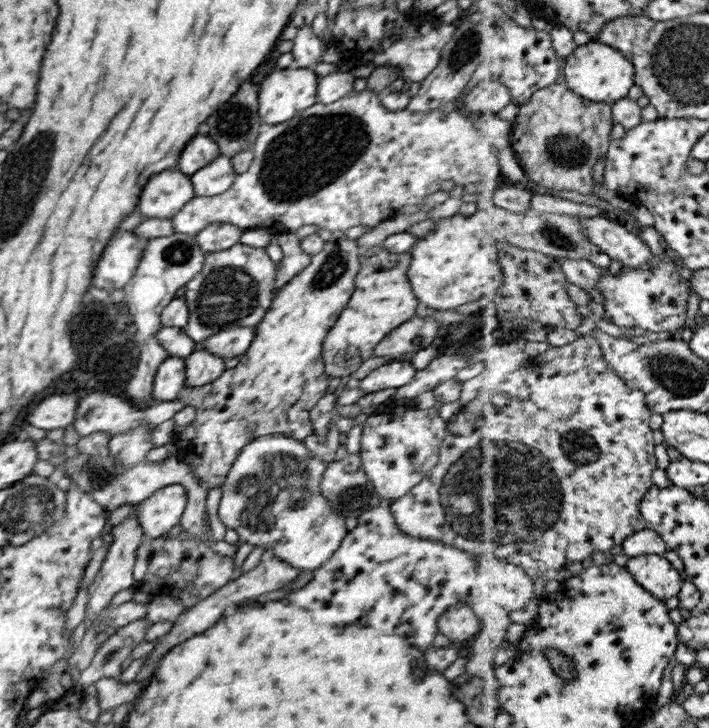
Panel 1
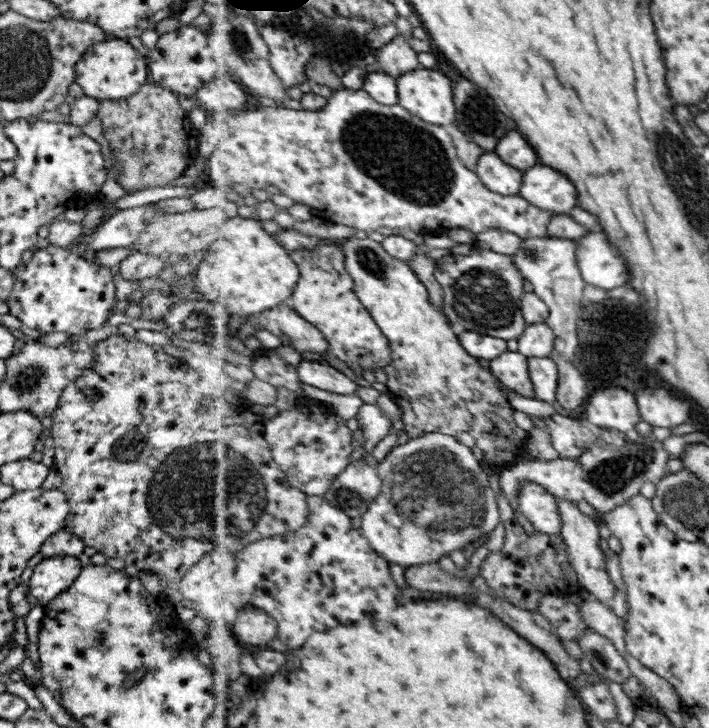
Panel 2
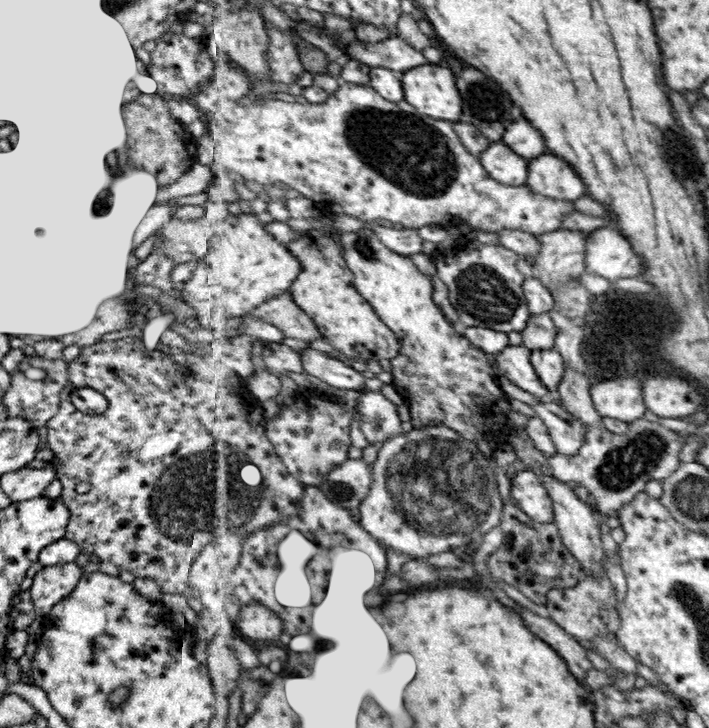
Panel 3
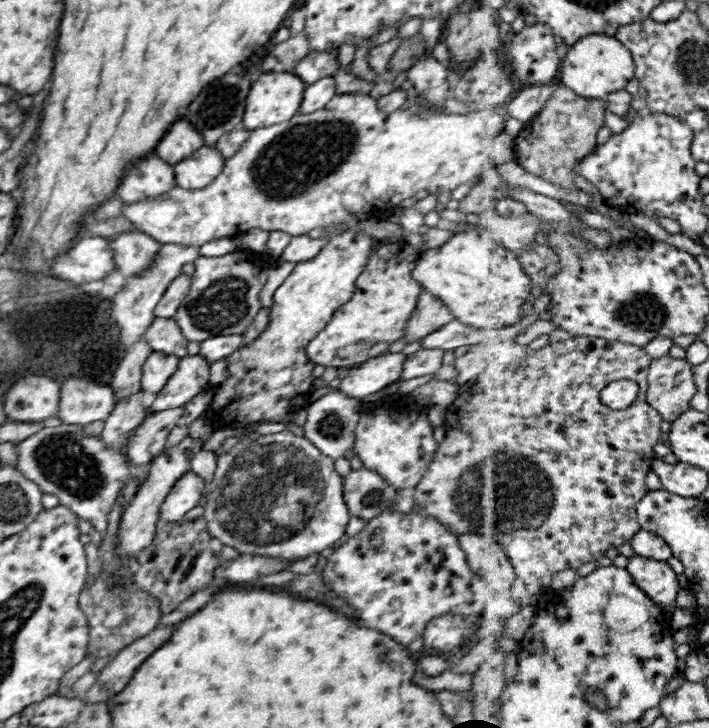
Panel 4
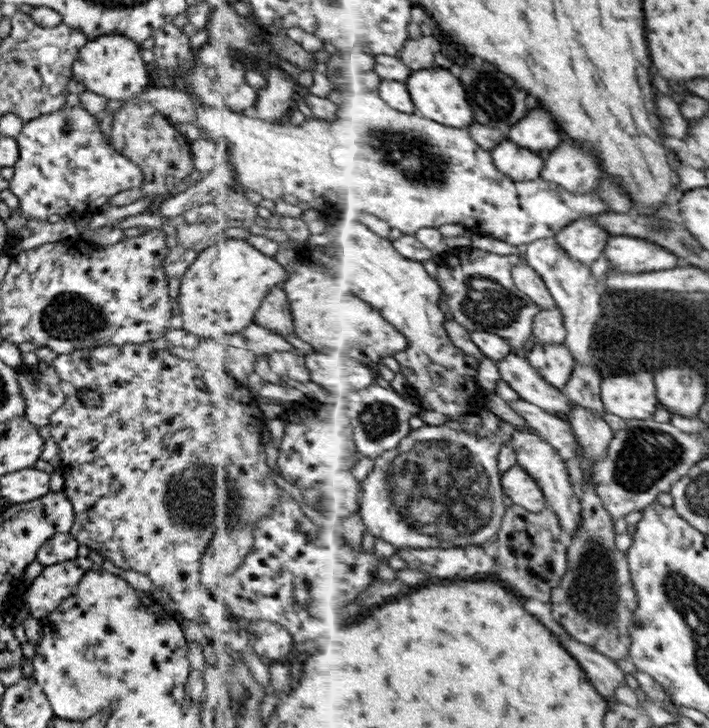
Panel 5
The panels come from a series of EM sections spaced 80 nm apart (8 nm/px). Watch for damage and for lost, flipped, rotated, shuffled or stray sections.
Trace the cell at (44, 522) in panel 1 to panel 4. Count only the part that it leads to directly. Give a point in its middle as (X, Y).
(1, 508)

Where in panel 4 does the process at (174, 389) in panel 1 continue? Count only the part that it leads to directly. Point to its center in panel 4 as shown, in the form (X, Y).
(156, 369)

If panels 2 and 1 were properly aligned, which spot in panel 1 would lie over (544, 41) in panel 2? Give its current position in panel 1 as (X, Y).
(164, 41)

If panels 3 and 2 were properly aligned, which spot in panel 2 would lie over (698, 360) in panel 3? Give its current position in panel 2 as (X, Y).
(698, 367)

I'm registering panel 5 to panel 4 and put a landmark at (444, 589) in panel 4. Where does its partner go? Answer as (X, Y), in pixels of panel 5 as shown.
(264, 593)

